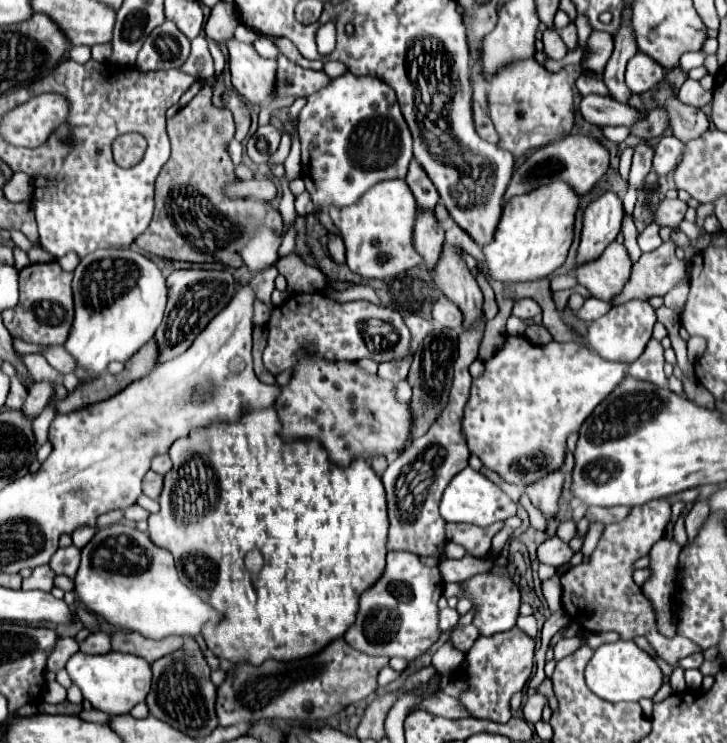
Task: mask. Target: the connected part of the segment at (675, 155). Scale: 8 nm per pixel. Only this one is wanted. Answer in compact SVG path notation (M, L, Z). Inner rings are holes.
M663 135L655 147L655 157L653 157L653 171L657 175L669 175L679 159L681 159L681 153L683 153L683 143L673 137L673 135Z

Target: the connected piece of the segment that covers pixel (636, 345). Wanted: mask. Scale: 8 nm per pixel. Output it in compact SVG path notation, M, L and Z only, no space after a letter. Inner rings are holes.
M627 301L623 305L613 307L609 313L599 317L597 321L589 323L581 341L585 347L589 347L591 351L595 351L597 355L601 355L607 361L633 363L643 353L647 341L651 339L655 321L657 321L655 309L647 301Z

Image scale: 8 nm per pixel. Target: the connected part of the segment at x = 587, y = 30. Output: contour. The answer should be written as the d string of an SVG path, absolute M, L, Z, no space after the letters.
M577 15L574 23L577 27L577 34L578 34L578 47L573 51L583 51L583 47L586 44L586 41L589 35L592 32L592 29L589 25L587 17L585 15Z

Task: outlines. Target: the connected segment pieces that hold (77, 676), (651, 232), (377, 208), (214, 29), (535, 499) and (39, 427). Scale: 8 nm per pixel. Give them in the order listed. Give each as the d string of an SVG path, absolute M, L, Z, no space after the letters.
M77 651L73 657L69 657L65 665L73 685L77 685L83 693L83 697L99 711L111 713L111 715L125 715L129 713L137 703L145 701L149 687L151 687L151 667L141 657L131 653L105 653L105 655L85 655Z
M655 223L647 225L647 227L645 227L645 231L637 237L637 241L639 241L639 247L641 247L641 251L643 251L643 253L655 251L655 249L663 243L663 241L661 241L661 237L659 237L659 227L657 227Z
M403 179L381 181L365 191L361 201L341 209L329 207L329 215L343 235L347 247L347 265L351 271L367 279L383 279L421 265L421 257L411 245L417 205L411 189Z
M219 1L213 9L211 15L207 19L205 25L205 33L209 39L223 43L233 35L233 29L239 25L239 17L237 17L237 9L233 3L225 3Z
M557 469L549 473L549 477L543 477L543 481L527 485L525 493L529 495L531 503L543 511L545 517L553 517L557 513L561 487L563 487L563 471Z
M49 405L47 409L43 409L43 413L35 419L35 435L37 435L37 443L45 443L47 441L47 429L49 429L49 423L53 421L55 413L53 413L53 407Z

